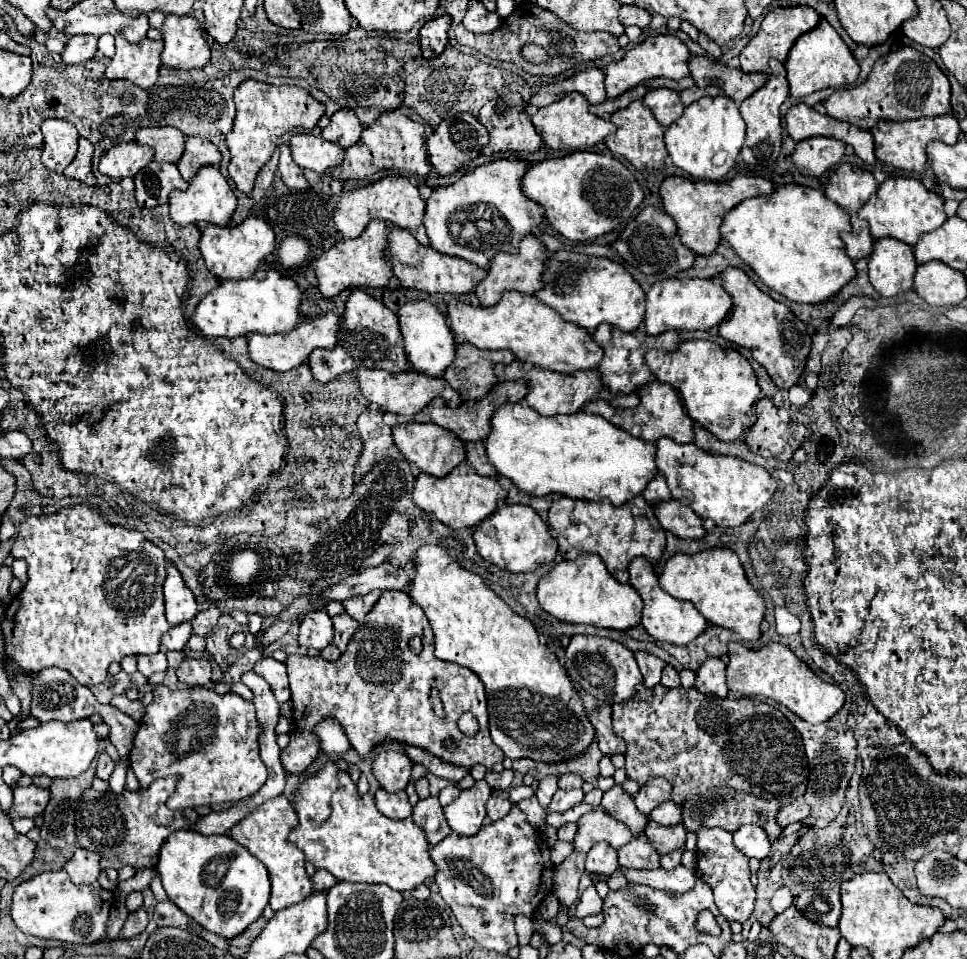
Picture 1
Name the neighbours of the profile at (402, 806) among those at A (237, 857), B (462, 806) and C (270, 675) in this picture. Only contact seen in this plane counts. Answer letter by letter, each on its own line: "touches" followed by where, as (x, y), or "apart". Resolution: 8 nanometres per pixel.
A: apart
B: apart
C: apart

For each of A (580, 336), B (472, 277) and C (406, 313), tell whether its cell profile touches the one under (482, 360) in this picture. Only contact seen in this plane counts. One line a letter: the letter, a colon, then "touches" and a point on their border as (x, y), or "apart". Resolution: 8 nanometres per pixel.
A: touches (492, 350)
B: apart
C: touches (451, 362)

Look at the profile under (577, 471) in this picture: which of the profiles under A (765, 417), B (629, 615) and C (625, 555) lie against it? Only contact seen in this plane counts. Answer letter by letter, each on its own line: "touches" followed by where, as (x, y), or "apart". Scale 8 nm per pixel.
A: apart
B: apart
C: touches (598, 501)

